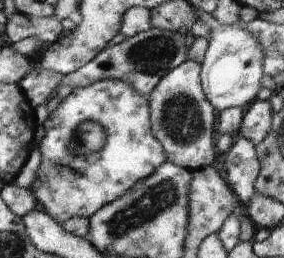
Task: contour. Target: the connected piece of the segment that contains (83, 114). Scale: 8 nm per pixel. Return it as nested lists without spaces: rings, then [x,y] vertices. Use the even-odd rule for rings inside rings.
[[[99,79],[86,87],[74,88],[66,98],[52,111],[43,123],[45,134],[38,144],[41,153],[41,164],[36,170],[34,181],[31,183],[32,193],[39,208],[53,217],[60,225],[70,218],[88,218],[101,207],[122,197],[131,187],[142,178],[150,177],[167,159],[162,144],[154,137],[151,130],[150,108],[147,96],[139,94],[129,83],[117,79]],[[96,120],[107,133],[105,146],[95,154],[82,158],[69,152],[68,143],[75,136],[75,129],[80,122]],[[96,163],[104,169],[107,177],[95,182],[88,179],[88,167]]]

